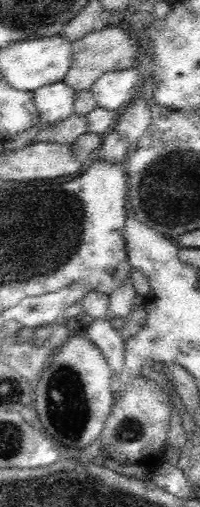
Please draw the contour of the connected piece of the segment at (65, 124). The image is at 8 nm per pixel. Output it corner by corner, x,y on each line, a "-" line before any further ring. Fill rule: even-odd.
72,114
65,120
46,126
44,130
37,134
34,141
72,145
80,136
86,133
88,133
87,116

